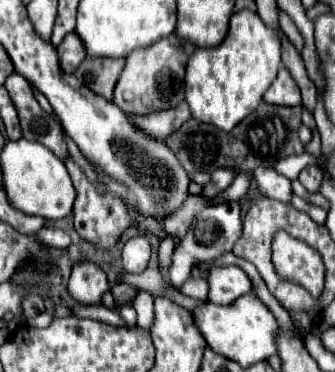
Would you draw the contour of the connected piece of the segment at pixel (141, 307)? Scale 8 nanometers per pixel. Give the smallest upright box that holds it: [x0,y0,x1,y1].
[134,291,154,329]

